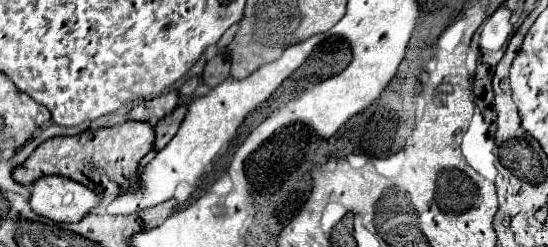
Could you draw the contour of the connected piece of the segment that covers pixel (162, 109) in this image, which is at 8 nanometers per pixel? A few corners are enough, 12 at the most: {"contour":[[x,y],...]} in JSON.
{"contour":[[177,93],[139,103],[129,119],[155,125],[179,103]]}

